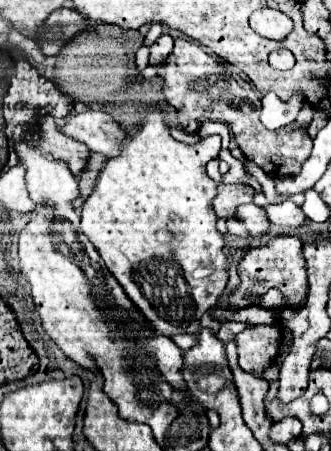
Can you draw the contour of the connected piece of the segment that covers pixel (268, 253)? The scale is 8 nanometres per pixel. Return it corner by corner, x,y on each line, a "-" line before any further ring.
279,234
271,236
271,240
265,246
251,248
239,262
239,278
241,278
239,288
227,294
233,310
255,304
271,286
275,286
287,298
287,306
297,308
297,304
301,304
307,292
307,272
305,260
301,256
301,240
297,236

